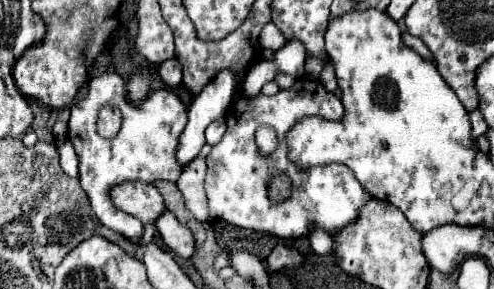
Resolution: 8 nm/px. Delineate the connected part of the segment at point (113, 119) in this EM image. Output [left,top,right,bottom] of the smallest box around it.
[97,106,123,138]

